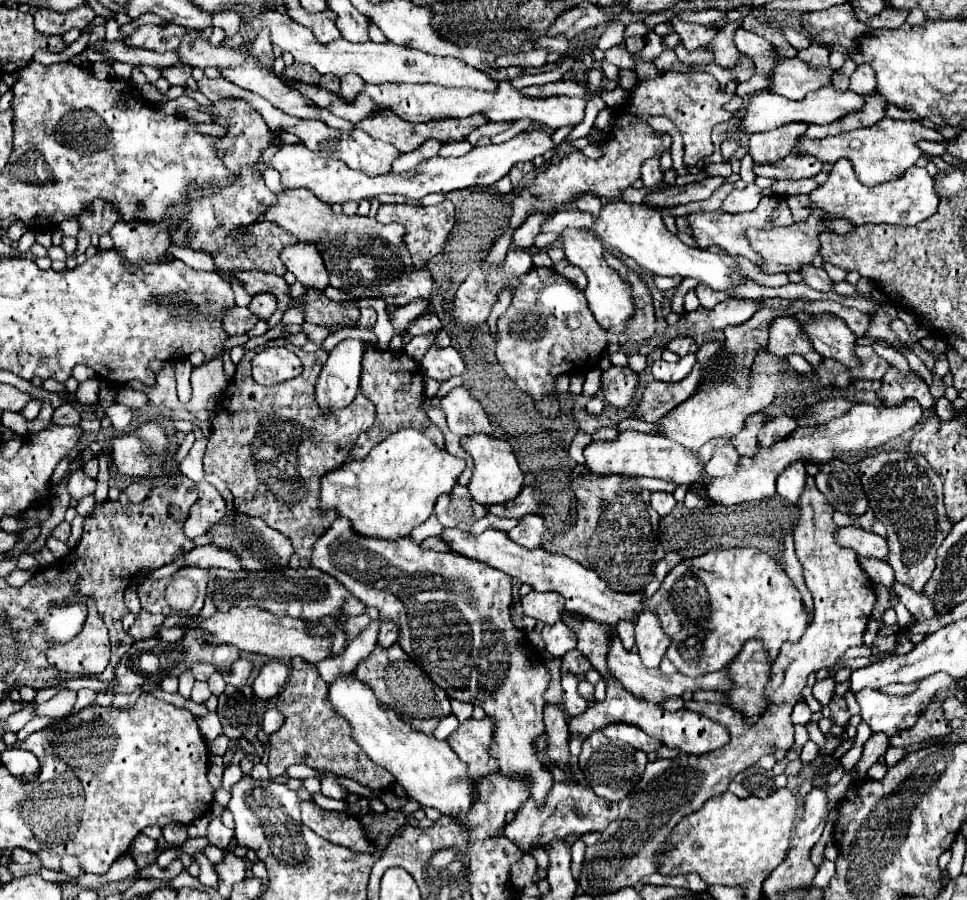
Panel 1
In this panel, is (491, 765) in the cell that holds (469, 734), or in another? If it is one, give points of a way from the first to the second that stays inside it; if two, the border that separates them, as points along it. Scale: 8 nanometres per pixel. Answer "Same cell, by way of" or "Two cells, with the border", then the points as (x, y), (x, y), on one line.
Same cell, by way of (484, 760), (486, 768)

